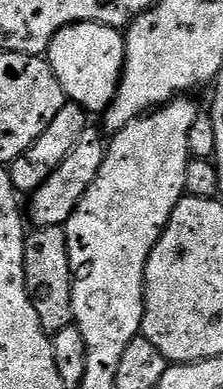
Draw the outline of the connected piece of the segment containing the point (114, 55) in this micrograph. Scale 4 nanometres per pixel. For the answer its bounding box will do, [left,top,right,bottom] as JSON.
[47,21,125,115]

